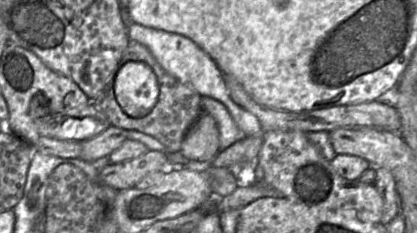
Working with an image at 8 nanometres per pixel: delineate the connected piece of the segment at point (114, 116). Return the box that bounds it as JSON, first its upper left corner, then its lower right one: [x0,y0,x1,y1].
[91,40,202,153]

